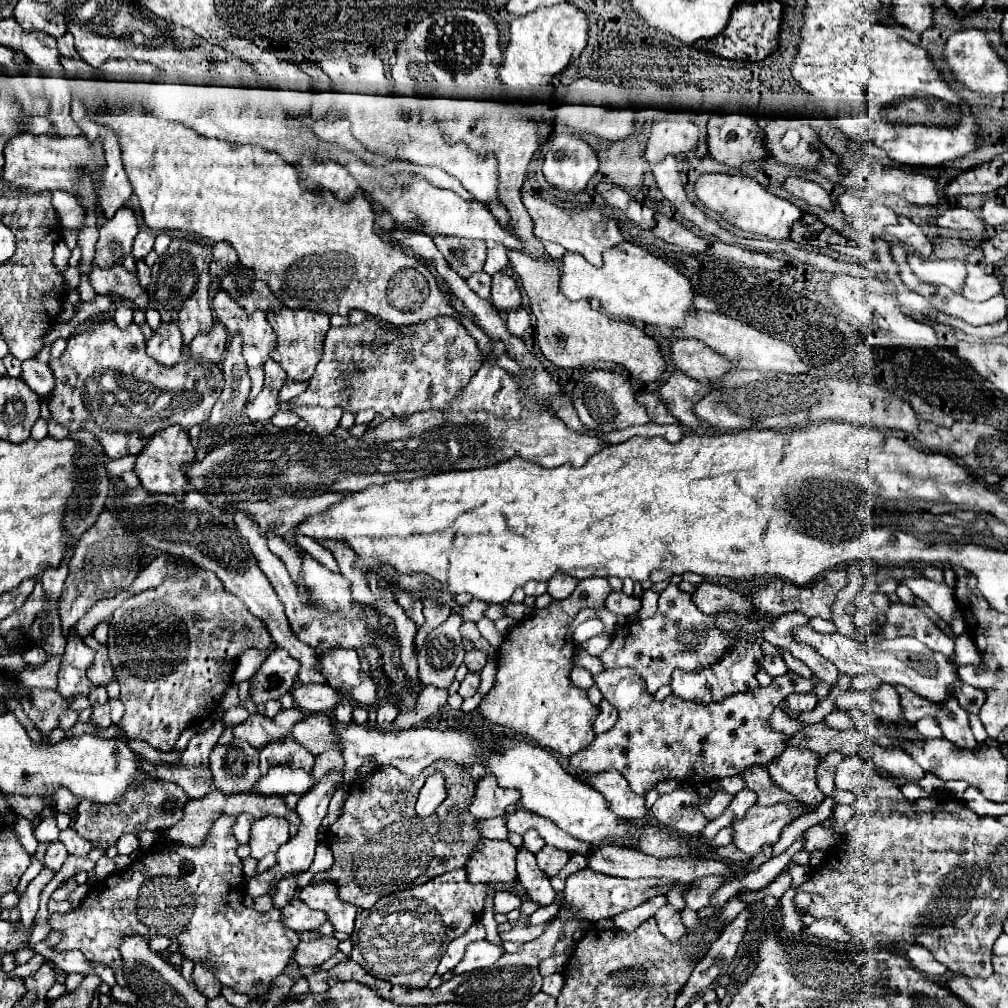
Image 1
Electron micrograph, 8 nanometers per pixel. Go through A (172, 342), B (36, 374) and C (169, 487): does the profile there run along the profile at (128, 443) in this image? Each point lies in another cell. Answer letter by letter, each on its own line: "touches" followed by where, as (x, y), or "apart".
A: touches (160, 363)
B: touches (54, 378)
C: touches (160, 430)

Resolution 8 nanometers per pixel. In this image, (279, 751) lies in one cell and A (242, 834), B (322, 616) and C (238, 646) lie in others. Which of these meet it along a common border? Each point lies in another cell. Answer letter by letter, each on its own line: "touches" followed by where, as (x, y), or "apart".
A: apart
B: apart
C: apart

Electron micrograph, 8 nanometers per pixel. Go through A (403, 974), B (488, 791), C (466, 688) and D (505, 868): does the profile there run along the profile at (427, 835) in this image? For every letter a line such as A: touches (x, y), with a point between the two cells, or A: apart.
A: touches (408, 888)
B: touches (469, 804)
C: apart
D: touches (469, 851)

